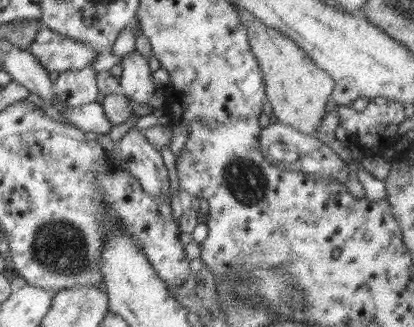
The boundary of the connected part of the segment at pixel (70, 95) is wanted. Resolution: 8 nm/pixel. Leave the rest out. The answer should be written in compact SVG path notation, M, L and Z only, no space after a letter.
M90 65L74 70L59 73L53 89L62 103L70 107L80 107L96 101L100 95L96 83L97 73Z

